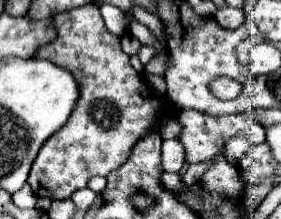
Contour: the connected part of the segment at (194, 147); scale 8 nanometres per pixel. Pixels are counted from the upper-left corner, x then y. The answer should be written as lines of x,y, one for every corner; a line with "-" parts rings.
173,109
173,113
179,115
181,125
183,125
179,141
185,147
185,159
189,163
201,163
201,161
213,159
213,155
219,155
225,149
227,141
237,135
245,135
249,145
257,145
257,143
265,141
265,129
263,129
263,125
259,125
255,121
253,113
235,113
235,115
221,115
221,117
211,117
201,111
191,111
191,109
185,109
185,111

